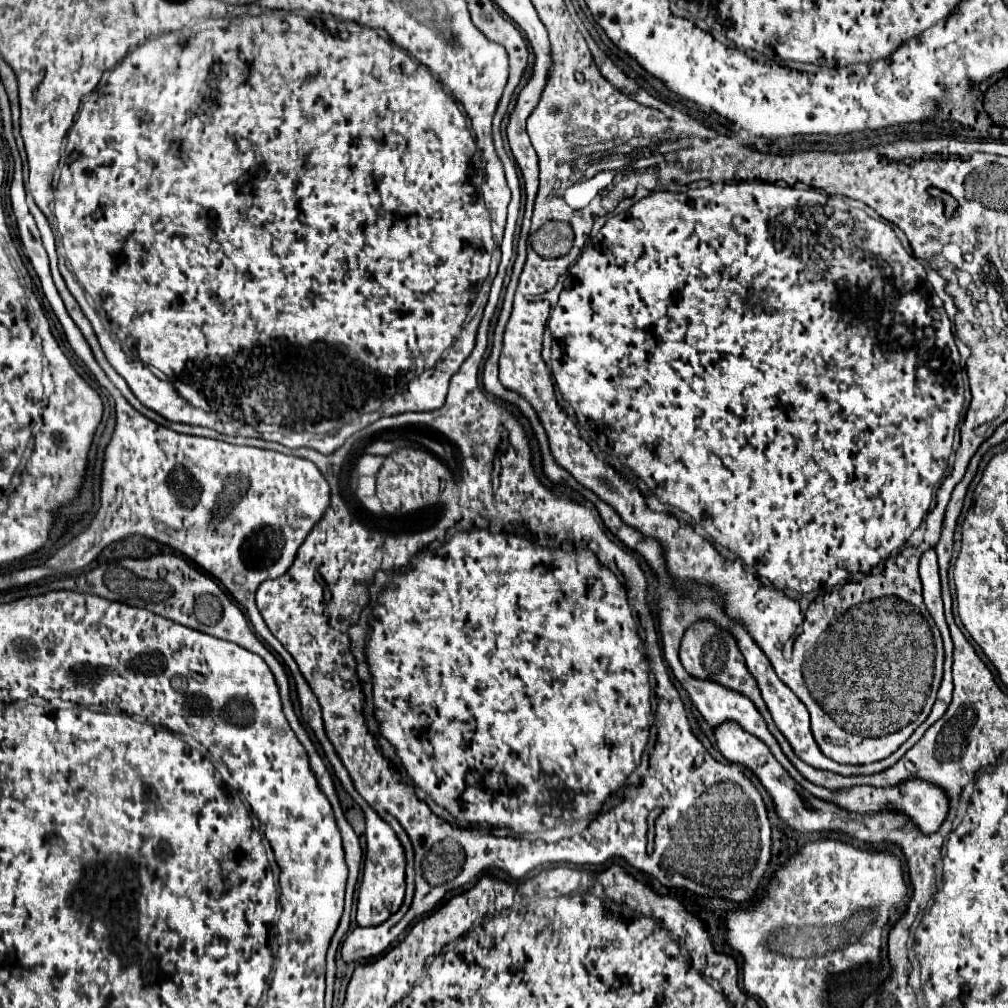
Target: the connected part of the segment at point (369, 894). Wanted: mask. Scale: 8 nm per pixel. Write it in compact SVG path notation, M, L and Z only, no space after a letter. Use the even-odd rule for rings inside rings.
M341 776L343 788L351 794L351 798L363 808L365 820L367 820L367 846L369 854L365 856L365 868L363 868L363 880L359 888L359 898L357 898L357 924L359 926L377 926L385 922L391 914L395 914L405 896L405 850L395 834L395 830L361 798L361 794L355 790L351 776Z

